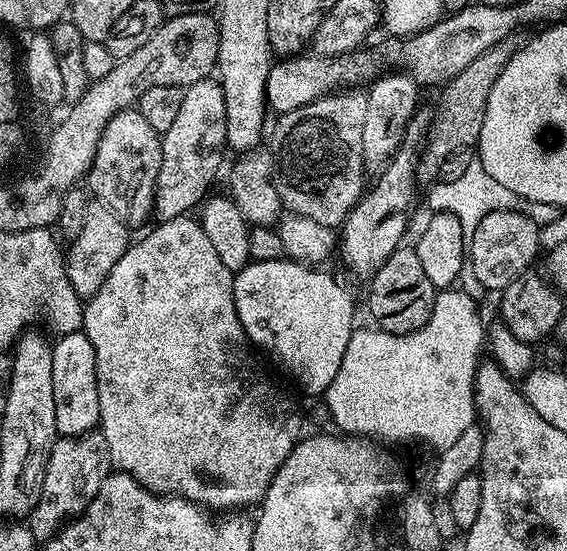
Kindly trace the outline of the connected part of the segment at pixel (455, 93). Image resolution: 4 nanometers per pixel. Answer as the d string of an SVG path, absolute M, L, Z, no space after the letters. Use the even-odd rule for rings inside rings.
M518 36L500 40L494 47L488 48L483 55L465 67L455 79L444 84L444 89L436 115L432 116L426 143L420 154L417 166L417 180L422 184L430 184L443 163L453 154L467 148L474 148L482 131L483 119L486 115L487 99L490 98L491 87L502 74L503 67L513 58L521 46Z

